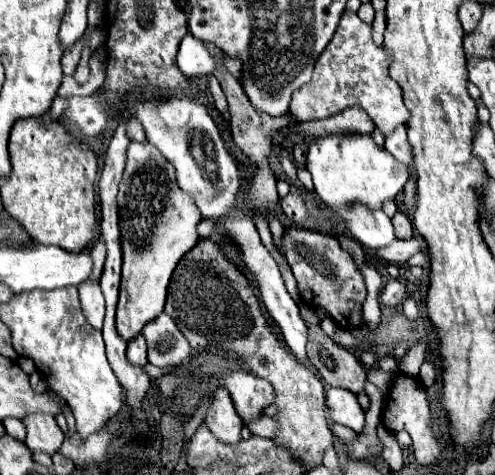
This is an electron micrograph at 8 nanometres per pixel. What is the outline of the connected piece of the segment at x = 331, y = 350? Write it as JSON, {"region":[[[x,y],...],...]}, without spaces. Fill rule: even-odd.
{"region":[[[318,325],[308,327],[308,359],[330,387],[344,387],[352,393],[364,391],[366,369],[344,347],[336,345]]]}

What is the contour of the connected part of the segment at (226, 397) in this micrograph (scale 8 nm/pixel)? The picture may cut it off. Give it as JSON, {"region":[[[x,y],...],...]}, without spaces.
{"region":[[[218,387],[214,391],[214,399],[212,399],[210,407],[208,407],[204,423],[206,423],[206,427],[210,427],[214,437],[224,441],[224,443],[238,443],[238,441],[242,441],[240,429],[244,427],[244,423],[238,417],[238,413],[234,411],[230,393],[224,391],[222,387]]]}

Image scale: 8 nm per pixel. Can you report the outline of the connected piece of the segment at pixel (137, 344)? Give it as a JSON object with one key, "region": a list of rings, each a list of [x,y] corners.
{"region":[[[142,335],[134,337],[130,343],[128,343],[128,361],[130,363],[136,363],[136,365],[146,365],[148,359],[146,359],[146,341]]]}

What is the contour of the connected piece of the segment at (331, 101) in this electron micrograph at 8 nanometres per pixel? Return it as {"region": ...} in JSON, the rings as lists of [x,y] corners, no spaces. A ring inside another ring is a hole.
{"region":[[[344,11],[332,41],[314,65],[310,83],[292,93],[290,113],[296,121],[312,121],[332,117],[352,105],[360,105],[384,135],[390,135],[398,125],[408,121],[408,109],[402,103],[402,89],[388,75],[386,51],[374,45],[372,27],[368,23],[360,21],[356,13]]]}

